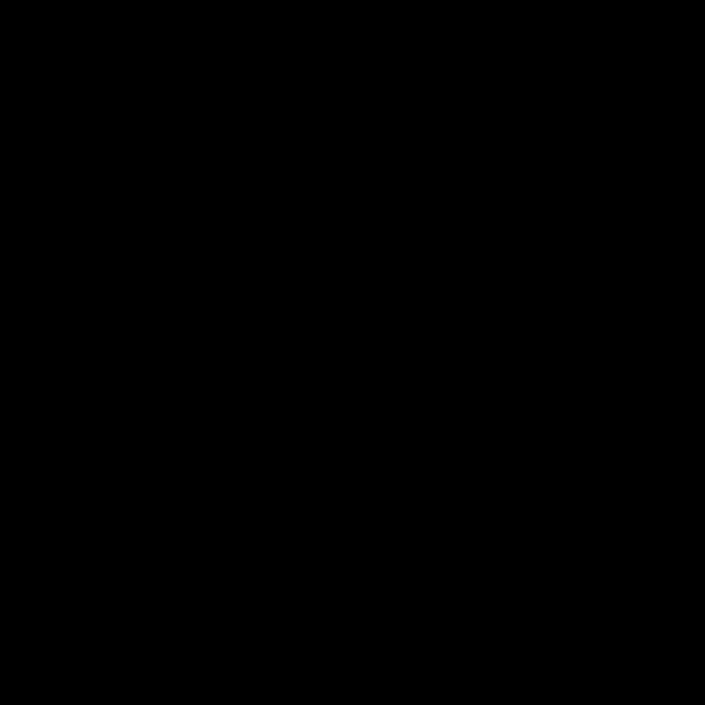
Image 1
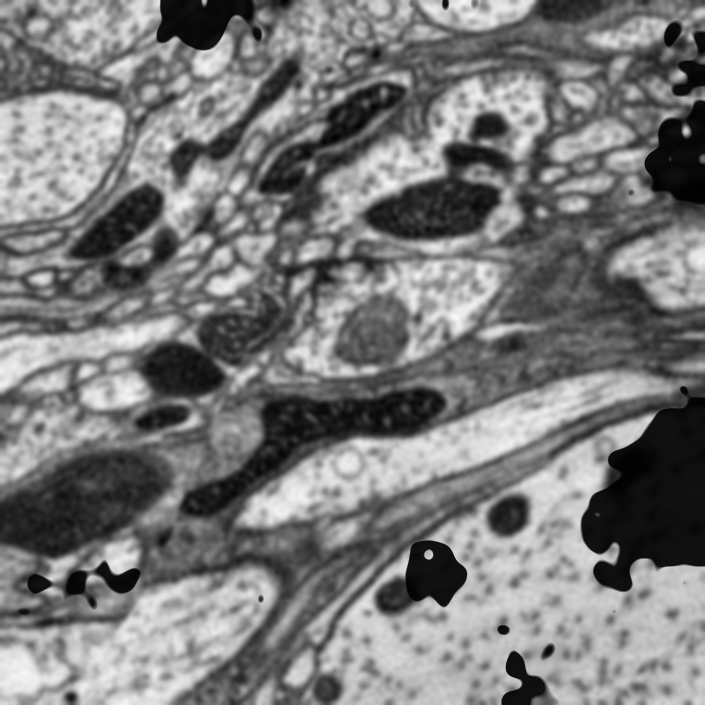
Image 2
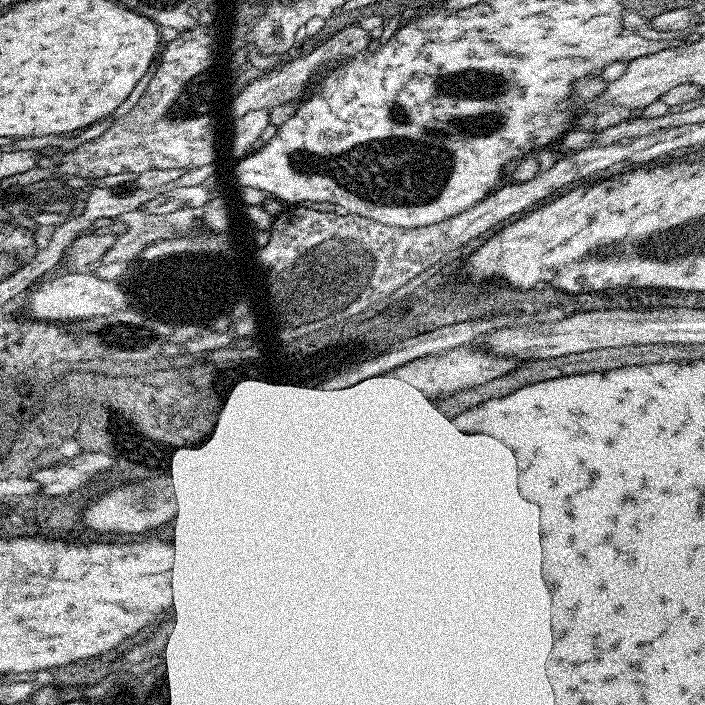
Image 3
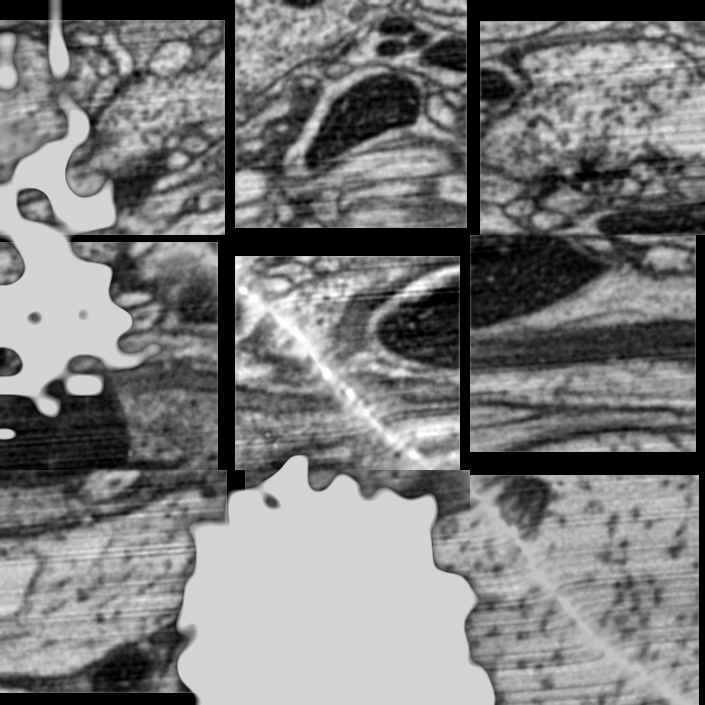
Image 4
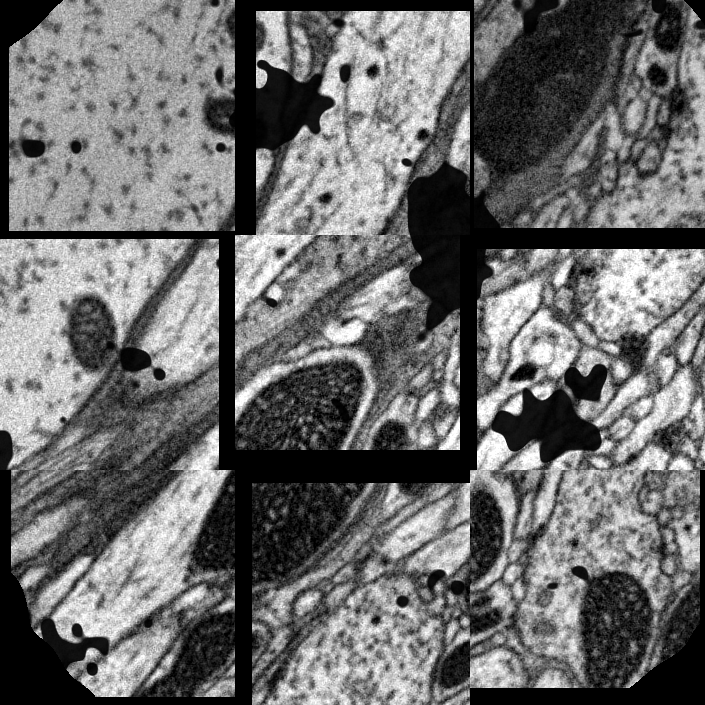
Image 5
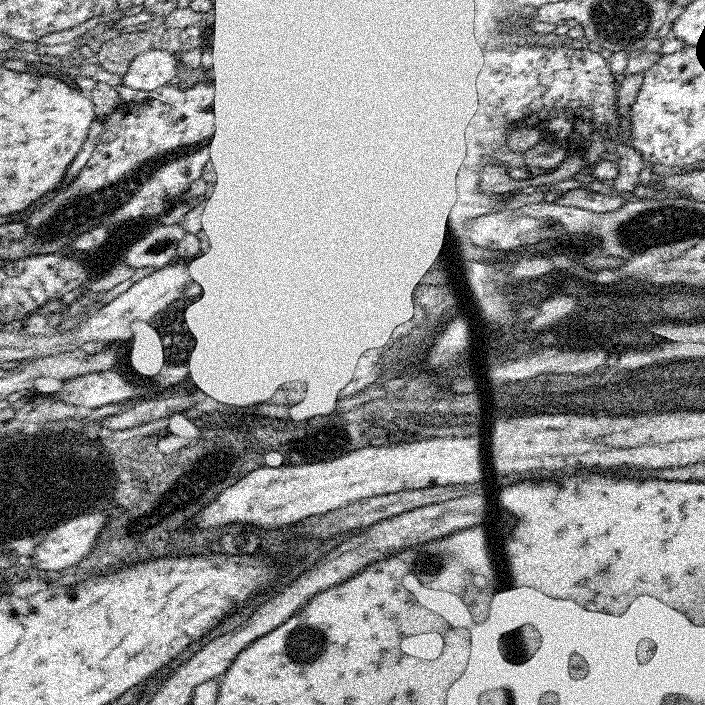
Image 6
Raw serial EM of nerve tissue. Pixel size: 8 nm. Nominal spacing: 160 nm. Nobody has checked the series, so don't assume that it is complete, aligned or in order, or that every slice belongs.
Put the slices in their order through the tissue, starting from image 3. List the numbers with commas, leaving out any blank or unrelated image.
3, 2, 6, 4, 5

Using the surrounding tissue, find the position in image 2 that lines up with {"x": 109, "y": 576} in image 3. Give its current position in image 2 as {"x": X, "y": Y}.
{"x": 124, "y": 641}

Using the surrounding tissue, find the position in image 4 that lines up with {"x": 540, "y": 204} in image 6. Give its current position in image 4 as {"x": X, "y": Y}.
{"x": 621, "y": 199}

